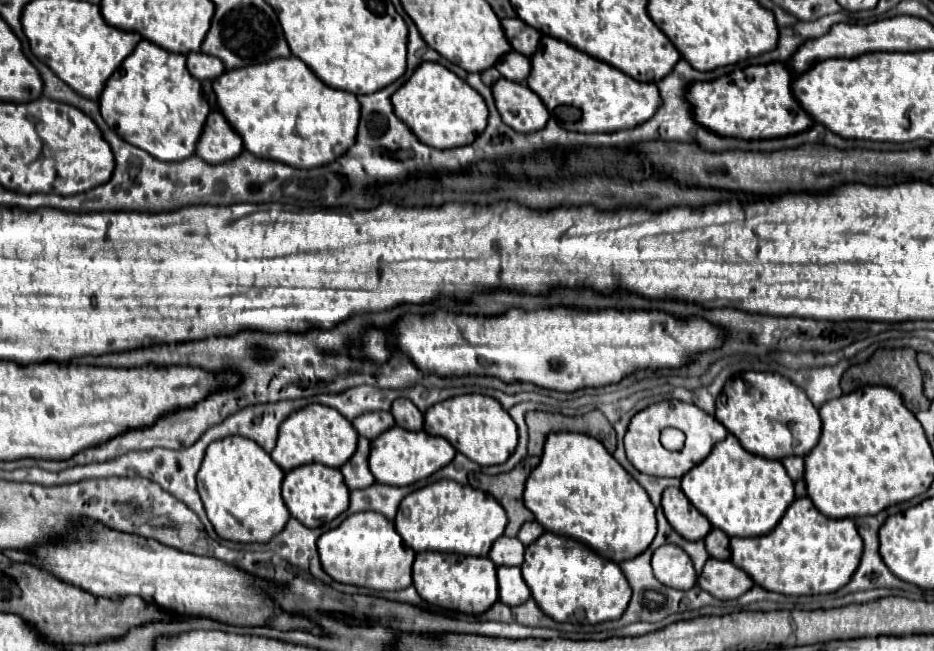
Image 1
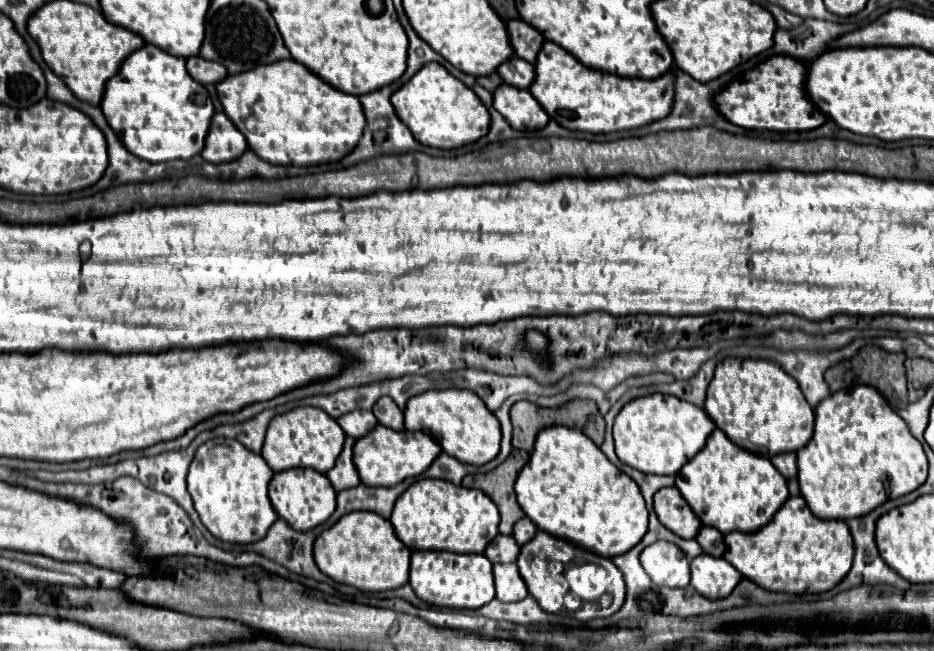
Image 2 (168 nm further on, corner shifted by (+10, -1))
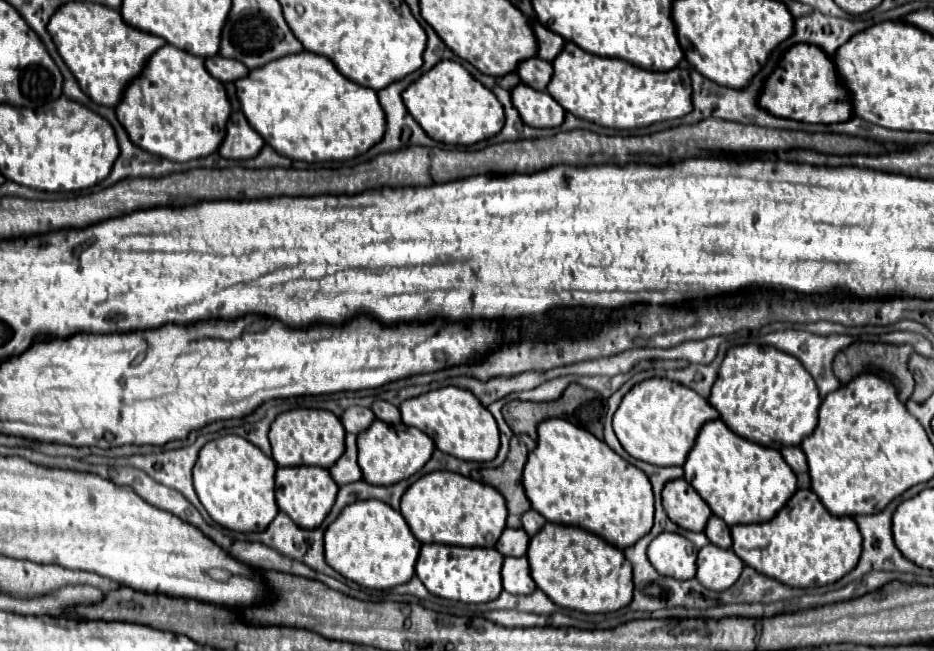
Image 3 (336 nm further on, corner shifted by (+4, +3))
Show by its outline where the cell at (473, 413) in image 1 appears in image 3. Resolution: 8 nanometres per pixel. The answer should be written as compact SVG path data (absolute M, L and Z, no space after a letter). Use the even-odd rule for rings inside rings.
M450 385L436 391L428 391L414 399L406 399L400 405L400 413L404 425L418 427L426 435L430 435L436 447L448 455L454 455L464 461L492 461L498 453L498 425L494 417L490 417L488 409L468 389Z

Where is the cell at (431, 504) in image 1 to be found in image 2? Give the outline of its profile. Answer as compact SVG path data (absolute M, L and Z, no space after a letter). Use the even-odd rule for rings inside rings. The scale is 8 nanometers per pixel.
M422 479L412 483L396 501L390 517L396 535L408 549L436 549L452 553L484 553L492 537L498 535L498 507L478 491L458 487L444 479Z

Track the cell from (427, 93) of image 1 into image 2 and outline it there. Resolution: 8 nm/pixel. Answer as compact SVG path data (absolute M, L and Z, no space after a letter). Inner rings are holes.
M438 63L424 65L406 85L402 85L392 95L392 105L396 109L396 115L400 117L400 121L404 121L404 125L408 125L416 141L430 147L462 147L484 137L490 129L490 113L480 97Z

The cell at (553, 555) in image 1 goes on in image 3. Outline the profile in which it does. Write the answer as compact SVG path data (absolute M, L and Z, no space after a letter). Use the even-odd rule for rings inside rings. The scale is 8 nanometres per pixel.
M546 523L528 545L530 575L558 607L587 614L612 613L632 601L632 567L620 549L580 527Z

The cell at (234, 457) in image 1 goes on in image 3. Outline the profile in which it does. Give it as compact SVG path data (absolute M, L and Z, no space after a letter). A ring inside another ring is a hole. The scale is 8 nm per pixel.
M226 435L206 443L194 465L194 489L208 515L222 527L240 533L262 531L278 515L274 501L276 463L256 445L238 435Z

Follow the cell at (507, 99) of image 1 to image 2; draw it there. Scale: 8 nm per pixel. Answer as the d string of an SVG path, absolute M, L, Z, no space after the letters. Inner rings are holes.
M506 83L494 91L494 107L518 131L536 131L546 127L546 123L550 121L548 113L532 97L530 91L510 87Z

